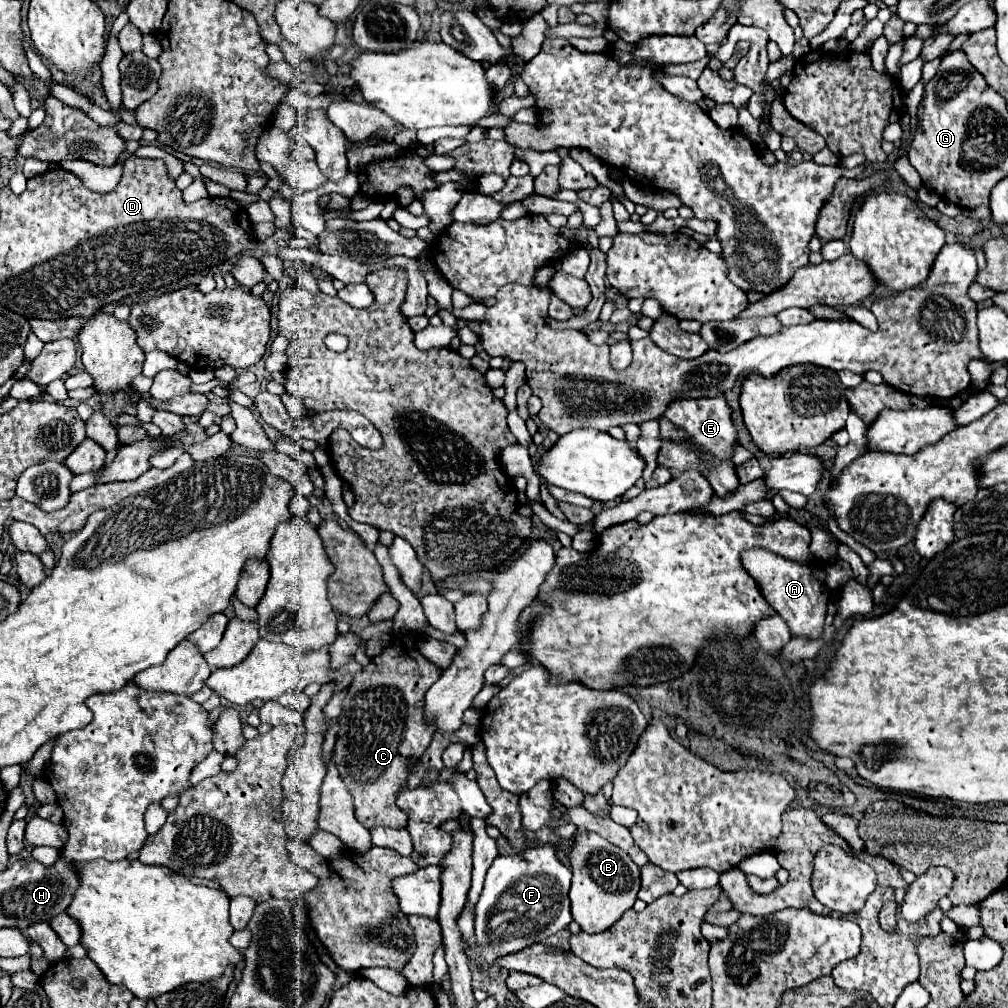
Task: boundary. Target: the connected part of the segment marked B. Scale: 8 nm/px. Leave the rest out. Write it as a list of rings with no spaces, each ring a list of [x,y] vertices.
[[[579,832],[569,852],[573,882],[569,890],[573,920],[587,934],[605,932],[625,910],[633,908],[639,892],[639,866],[619,846],[611,844],[595,832]]]

